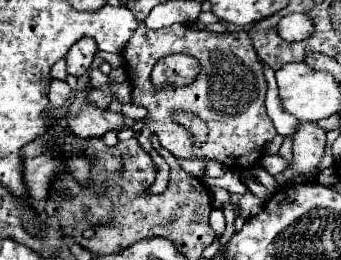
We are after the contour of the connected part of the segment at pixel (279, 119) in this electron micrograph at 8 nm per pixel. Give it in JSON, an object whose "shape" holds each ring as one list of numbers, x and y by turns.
{"shape":[[263,64,263,70,265,70,265,80,267,80,267,114,269,118,273,120,277,132,281,136,287,136,287,134,293,134,295,128,299,126,297,118,293,118,291,114,287,114,283,108,281,108,281,102,279,102,279,96,277,96,277,84,275,84,275,72]]}

